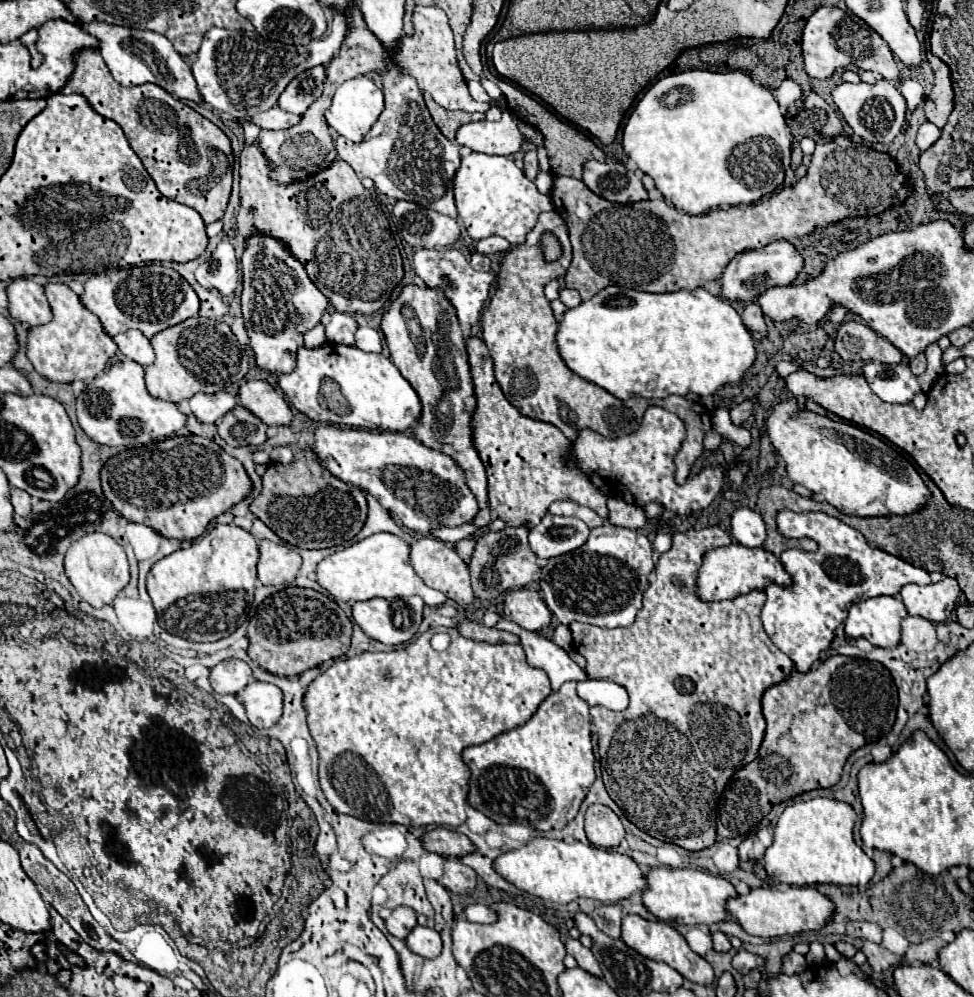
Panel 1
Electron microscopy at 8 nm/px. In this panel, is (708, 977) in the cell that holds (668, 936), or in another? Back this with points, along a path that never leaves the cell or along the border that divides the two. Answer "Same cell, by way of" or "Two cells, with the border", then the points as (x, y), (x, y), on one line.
Same cell, by way of (680, 964)

